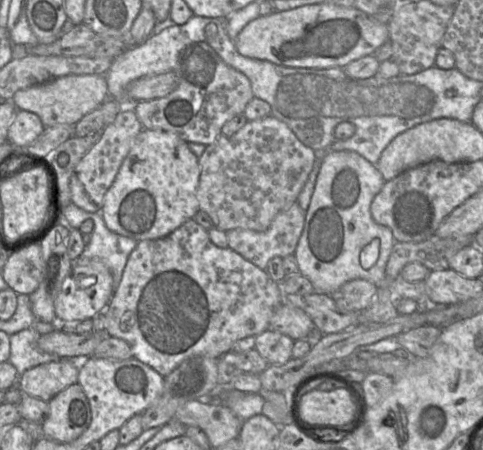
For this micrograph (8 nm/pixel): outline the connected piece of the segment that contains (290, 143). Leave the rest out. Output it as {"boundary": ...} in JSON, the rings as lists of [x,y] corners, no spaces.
{"boundary":[[[269,115],[249,121],[231,136],[220,135],[216,141],[206,145],[198,158],[200,165],[199,184],[196,198],[200,210],[206,212],[213,226],[223,231],[250,229],[266,231],[276,215],[297,201],[313,169],[317,152],[303,144],[290,127]]]}

